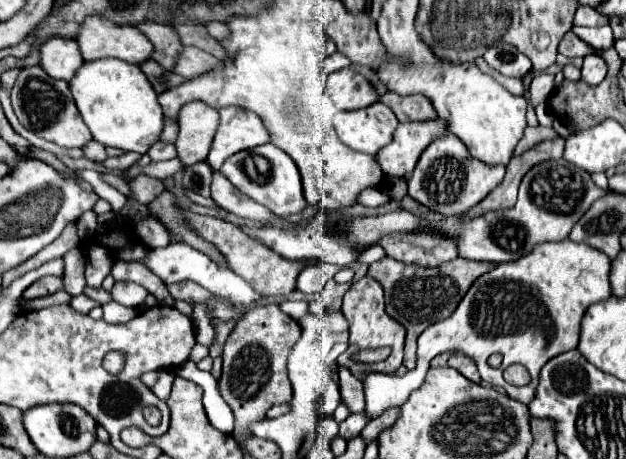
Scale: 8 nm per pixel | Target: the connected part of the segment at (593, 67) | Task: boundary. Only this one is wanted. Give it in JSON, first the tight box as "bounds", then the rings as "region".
{"bounds":[582,56,608,86],"region":[[[586,56],[582,66],[582,80],[590,86],[598,86],[606,78],[608,66],[600,56]]]}

